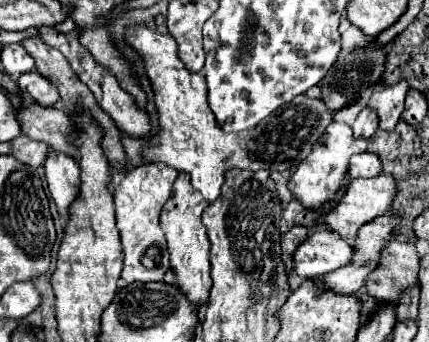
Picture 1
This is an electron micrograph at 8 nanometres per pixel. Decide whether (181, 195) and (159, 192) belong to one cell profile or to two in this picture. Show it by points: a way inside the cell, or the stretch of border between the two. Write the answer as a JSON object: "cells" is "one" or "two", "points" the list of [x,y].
{"cells":"two","points":[[171,270],[167,238],[164,238],[164,233],[160,226],[160,214],[165,203],[169,200],[173,183],[178,177],[178,172]]}

